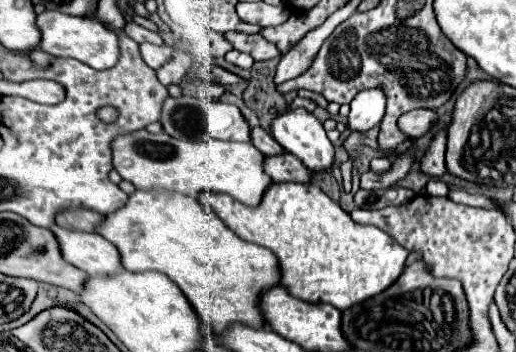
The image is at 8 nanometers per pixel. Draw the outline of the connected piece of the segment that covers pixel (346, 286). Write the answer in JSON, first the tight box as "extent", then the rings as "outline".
{"extent":[199,182,409,310],"outline":[[[271,182],[259,206],[245,206],[221,192],[201,192],[199,200],[207,208],[211,208],[239,238],[269,248],[279,260],[281,286],[285,286],[289,294],[305,302],[323,302],[339,310],[351,308],[353,304],[373,298],[375,294],[389,288],[389,284],[393,284],[397,276],[401,276],[405,260],[409,256],[409,252],[399,246],[387,232],[379,230],[377,226],[363,226],[353,222],[351,216],[315,184]]]}

